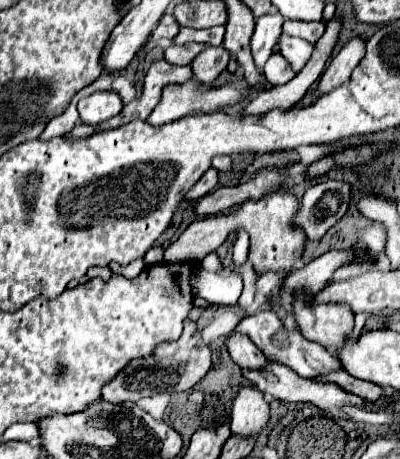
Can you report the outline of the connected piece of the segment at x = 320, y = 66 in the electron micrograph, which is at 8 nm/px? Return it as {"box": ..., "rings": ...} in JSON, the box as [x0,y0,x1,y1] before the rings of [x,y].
{"box":[244,19,340,113],"rings":[[[332,19],[326,23],[326,33],[316,43],[316,53],[308,61],[308,65],[288,83],[276,85],[270,89],[264,89],[252,97],[244,113],[266,113],[268,109],[288,109],[296,101],[304,97],[304,93],[310,89],[310,85],[320,77],[320,73],[326,67],[326,61],[332,53],[332,47],[336,45],[336,37],[340,31],[340,21]]]}

